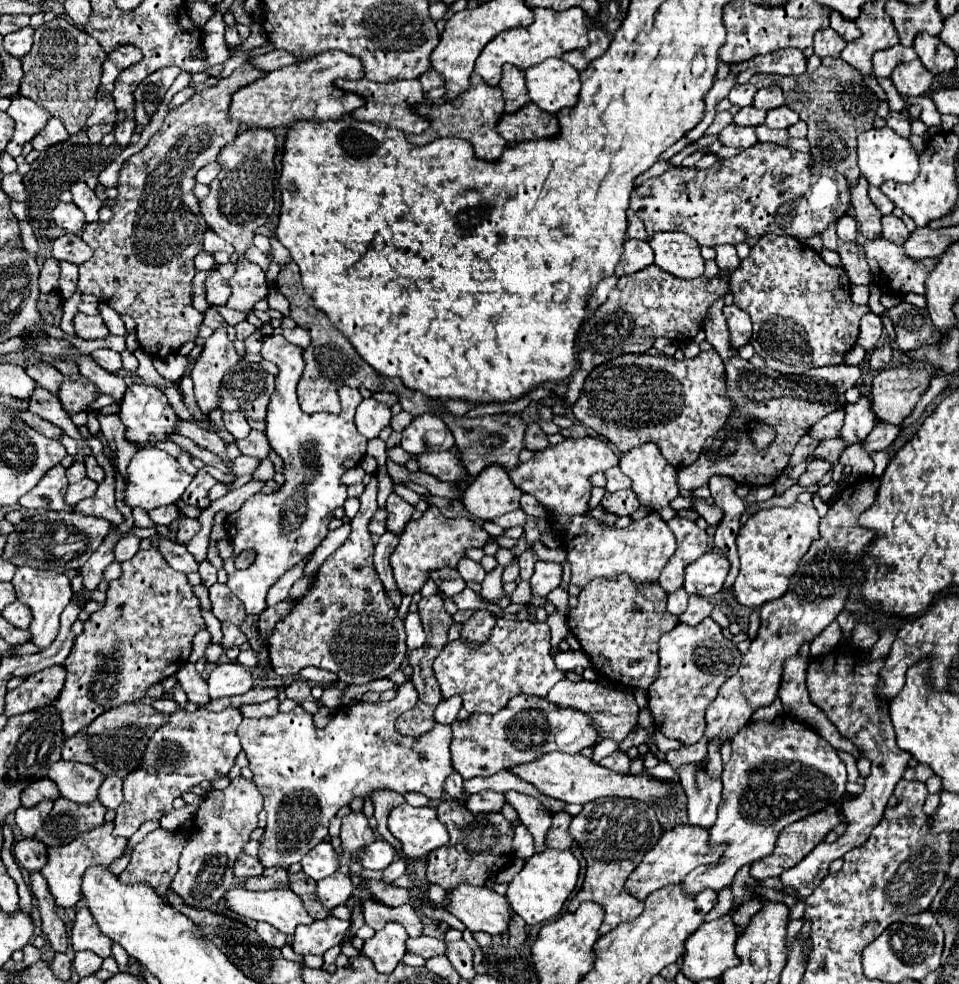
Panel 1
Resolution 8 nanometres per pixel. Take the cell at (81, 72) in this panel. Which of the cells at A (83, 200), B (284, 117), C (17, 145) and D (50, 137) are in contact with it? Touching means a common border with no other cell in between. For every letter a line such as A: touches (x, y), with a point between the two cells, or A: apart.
A: apart
B: apart
C: touches (38, 103)
D: touches (62, 123)

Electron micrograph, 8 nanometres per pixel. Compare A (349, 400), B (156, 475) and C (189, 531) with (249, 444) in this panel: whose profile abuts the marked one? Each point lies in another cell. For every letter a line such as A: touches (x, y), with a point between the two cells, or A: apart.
A: touches (268, 440)
B: apart
C: apart

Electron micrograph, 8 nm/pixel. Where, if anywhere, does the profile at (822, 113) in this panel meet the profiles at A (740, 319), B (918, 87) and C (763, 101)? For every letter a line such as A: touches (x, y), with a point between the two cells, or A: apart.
A: apart
B: apart
C: touches (782, 93)

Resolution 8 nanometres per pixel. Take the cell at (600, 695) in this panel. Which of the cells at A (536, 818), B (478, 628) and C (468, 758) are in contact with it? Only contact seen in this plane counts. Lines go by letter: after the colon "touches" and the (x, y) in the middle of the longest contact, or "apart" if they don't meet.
A: apart
B: apart
C: touches (578, 711)

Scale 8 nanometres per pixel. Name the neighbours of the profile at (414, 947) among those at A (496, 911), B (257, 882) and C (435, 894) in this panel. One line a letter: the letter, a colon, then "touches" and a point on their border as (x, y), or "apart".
A: apart
B: apart
C: apart

